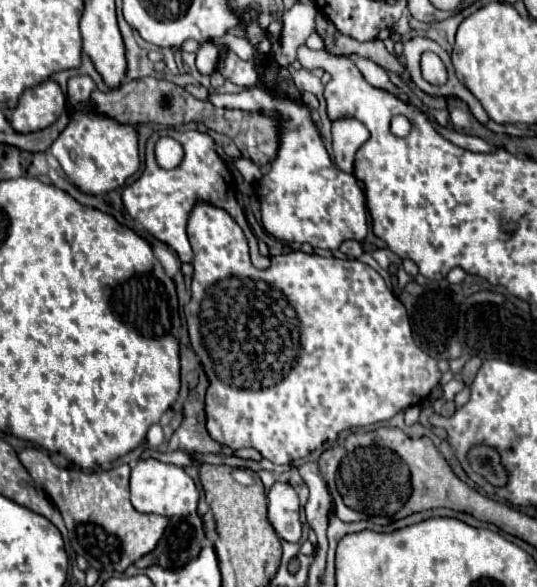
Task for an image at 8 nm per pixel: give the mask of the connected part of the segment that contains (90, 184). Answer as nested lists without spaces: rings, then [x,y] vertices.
[[[75,76],[69,80],[69,106],[75,106],[69,126],[51,144],[51,154],[67,174],[67,178],[83,192],[91,196],[107,194],[121,188],[127,178],[139,170],[139,146],[133,126],[121,126],[111,118],[95,116],[87,110],[89,94],[95,90],[95,82],[89,76]]]

